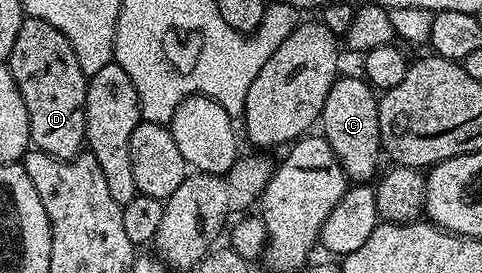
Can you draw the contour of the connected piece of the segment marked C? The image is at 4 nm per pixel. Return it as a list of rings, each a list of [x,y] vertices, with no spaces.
[[[340,76],[328,93],[319,120],[321,133],[335,152],[348,180],[363,185],[376,176],[379,157],[382,156],[378,121],[379,99],[364,78]]]

